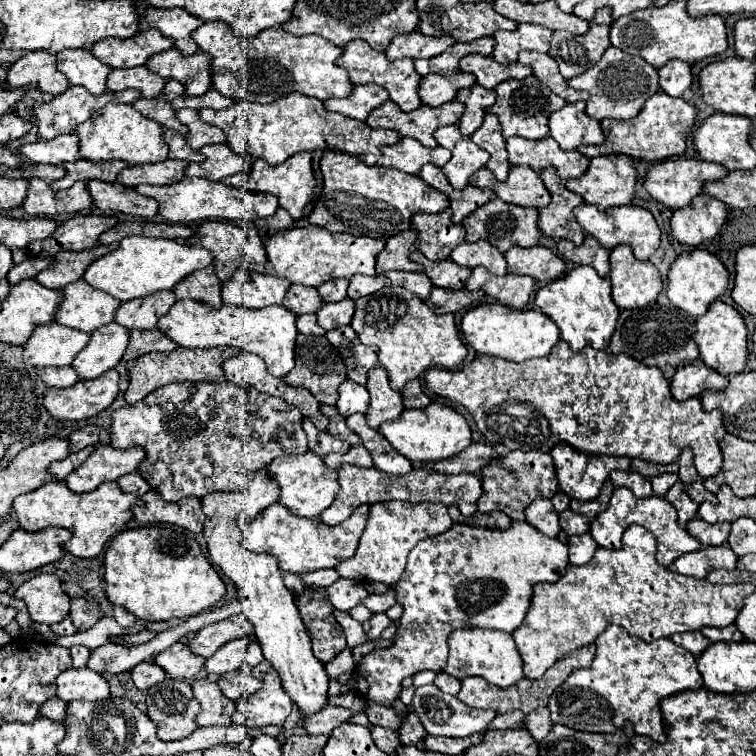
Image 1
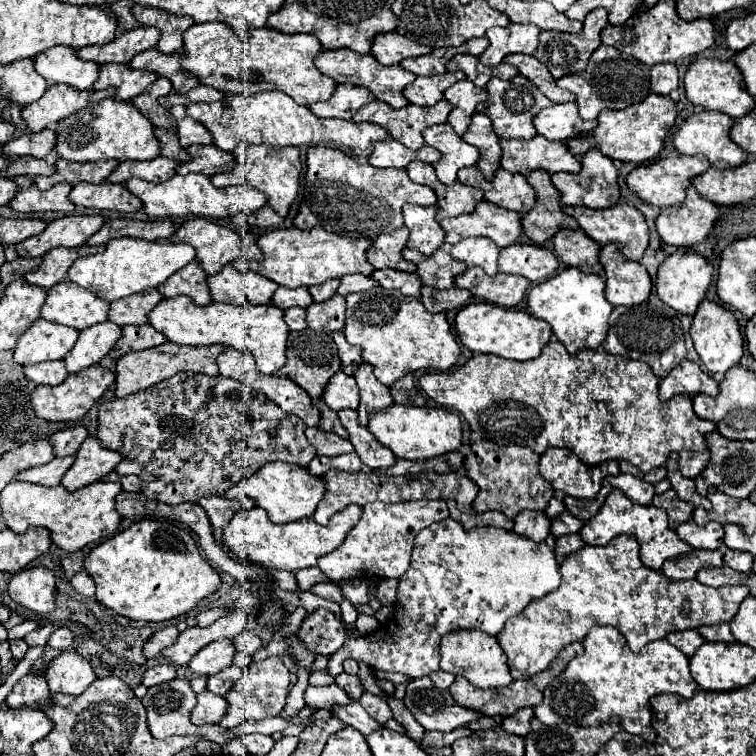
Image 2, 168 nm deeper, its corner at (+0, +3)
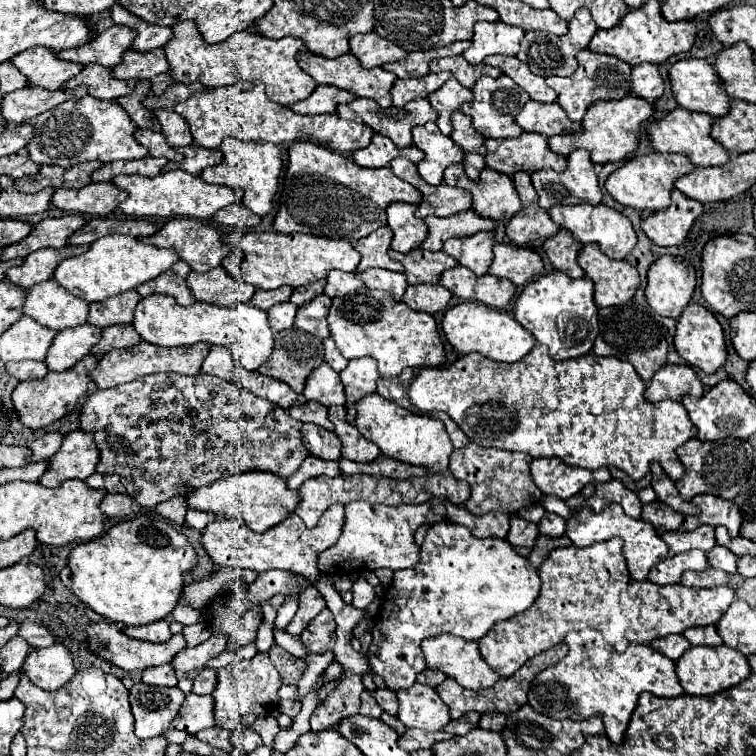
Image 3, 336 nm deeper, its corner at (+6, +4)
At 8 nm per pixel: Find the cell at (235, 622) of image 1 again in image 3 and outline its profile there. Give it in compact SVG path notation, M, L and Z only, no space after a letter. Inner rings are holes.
M99 622L99 624L89 624L87 626L87 644L89 644L89 650L101 658L101 660L107 660L123 670L145 670L145 668L151 668L151 666L161 666L161 664L167 664L173 660L173 656L185 648L185 638L183 634L173 634L167 642L159 642L159 644L153 644L153 642L143 642L143 640L135 640L135 638L129 638L125 636L115 624L107 624L107 622Z

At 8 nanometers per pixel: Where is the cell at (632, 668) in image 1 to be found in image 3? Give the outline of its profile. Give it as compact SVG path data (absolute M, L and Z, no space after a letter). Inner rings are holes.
M593 628L569 632L563 642L569 646L567 656L539 672L527 692L527 702L537 708L537 712L545 712L545 716L553 716L555 720L587 720L589 716L599 714L605 724L605 736L615 744L621 744L641 692L667 698L685 694L677 682L675 662L647 644L629 644L625 652L619 654L609 648L601 632Z

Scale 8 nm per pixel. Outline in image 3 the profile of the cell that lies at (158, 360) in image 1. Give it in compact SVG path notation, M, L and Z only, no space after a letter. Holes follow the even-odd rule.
M141 342L133 348L125 350L111 350L107 352L95 370L89 372L89 378L97 384L97 388L113 388L125 382L133 382L135 378L141 378L145 374L157 374L157 372L177 372L177 374L197 374L201 372L201 364L205 356L209 354L209 344L193 344L193 346L177 346L177 348L163 348L153 346L149 342Z

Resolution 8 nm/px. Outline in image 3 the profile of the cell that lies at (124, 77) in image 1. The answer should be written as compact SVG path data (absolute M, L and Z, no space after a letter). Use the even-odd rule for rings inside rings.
M87 64L77 76L65 82L65 88L77 88L81 84L87 86L89 94L95 98L117 100L119 96L129 94L135 88L137 80L117 80L111 76L111 70L101 68L99 64Z

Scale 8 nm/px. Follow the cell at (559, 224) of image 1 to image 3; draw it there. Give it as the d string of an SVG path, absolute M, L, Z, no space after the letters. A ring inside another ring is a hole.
M515 172L513 184L521 198L521 210L509 220L505 226L507 236L517 244L523 246L533 240L545 240L549 236L555 236L559 232L559 226L555 226L547 212L537 204L537 192L531 184L531 178L527 172Z

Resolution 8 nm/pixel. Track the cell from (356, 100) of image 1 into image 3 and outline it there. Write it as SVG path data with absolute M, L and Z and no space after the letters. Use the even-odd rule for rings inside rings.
M315 86L311 96L291 104L289 108L297 114L335 114L337 104L349 102L353 98L355 96L349 90L341 90L337 86Z

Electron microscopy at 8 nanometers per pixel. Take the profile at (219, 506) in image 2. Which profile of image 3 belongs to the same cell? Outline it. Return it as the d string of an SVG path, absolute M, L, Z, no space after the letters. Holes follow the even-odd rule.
M189 510L185 520L187 520L187 526L191 526L191 528L203 532L205 526L207 526L209 522L213 522L215 518L217 518L217 516L213 516L213 514L205 514L205 512L193 512L193 510Z

